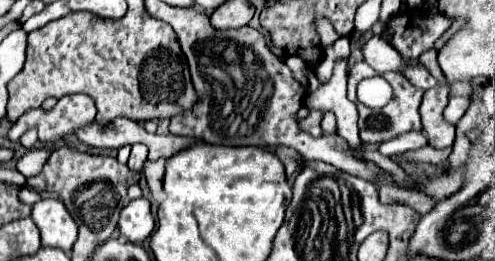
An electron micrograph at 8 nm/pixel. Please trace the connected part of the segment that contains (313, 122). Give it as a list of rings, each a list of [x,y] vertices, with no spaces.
[[[312,110],[304,120],[300,120],[300,128],[306,132],[306,134],[312,134],[312,136],[320,136],[320,118],[322,118],[322,112],[320,110]]]

